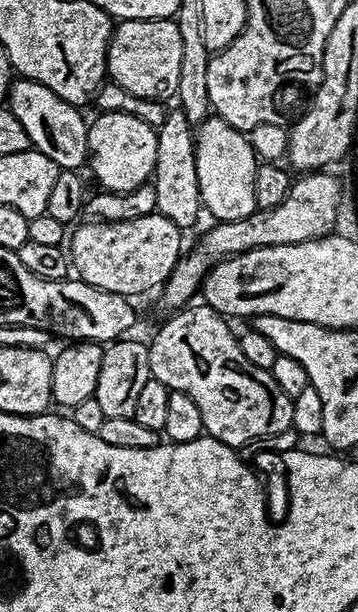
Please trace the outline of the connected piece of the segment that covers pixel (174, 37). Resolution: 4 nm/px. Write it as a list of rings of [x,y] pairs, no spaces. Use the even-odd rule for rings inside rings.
[[[129,18],[121,21],[112,31],[108,42],[107,77],[126,88],[134,96],[167,99],[167,94],[175,95],[179,88],[179,72],[182,67],[182,38],[175,21],[166,18]]]

